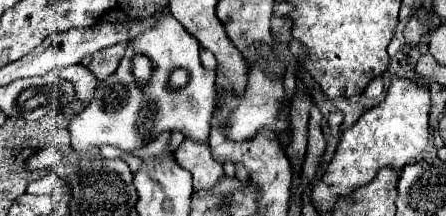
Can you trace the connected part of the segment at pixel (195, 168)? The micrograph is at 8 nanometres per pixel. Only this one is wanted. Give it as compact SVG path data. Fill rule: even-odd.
M185 139L175 149L175 159L183 169L191 173L195 189L211 189L223 175L223 165L211 157L207 143L195 143L195 139Z

